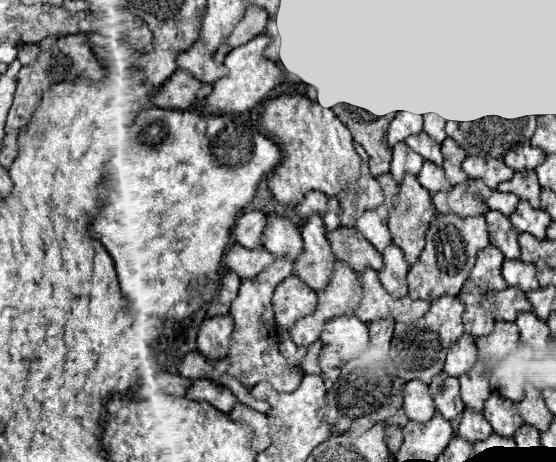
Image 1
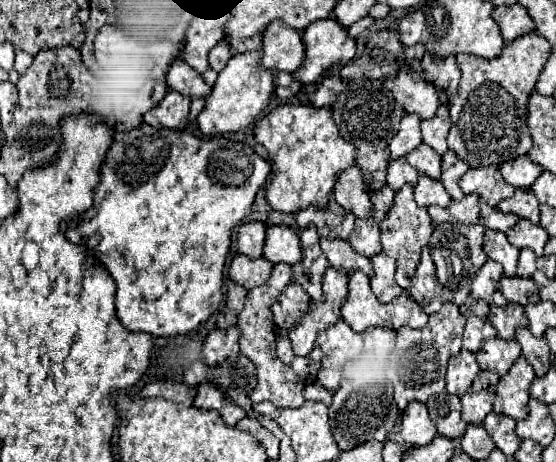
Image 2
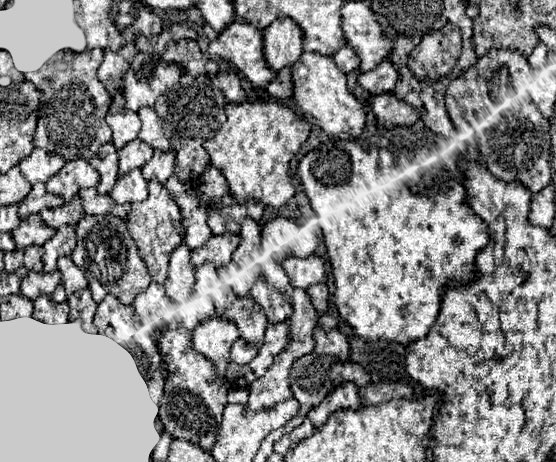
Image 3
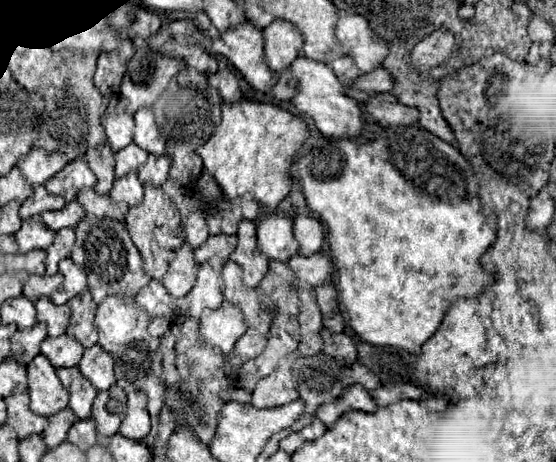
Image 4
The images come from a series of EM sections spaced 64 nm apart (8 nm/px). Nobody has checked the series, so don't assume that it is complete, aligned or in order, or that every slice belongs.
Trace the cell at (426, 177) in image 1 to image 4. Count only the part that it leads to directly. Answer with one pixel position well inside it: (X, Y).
(127, 189)

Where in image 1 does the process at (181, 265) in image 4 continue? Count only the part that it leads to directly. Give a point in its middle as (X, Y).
(394, 277)

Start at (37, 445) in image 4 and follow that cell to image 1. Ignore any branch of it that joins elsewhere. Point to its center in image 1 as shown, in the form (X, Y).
(529, 440)

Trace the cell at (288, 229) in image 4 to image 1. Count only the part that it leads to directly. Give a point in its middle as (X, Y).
(282, 239)

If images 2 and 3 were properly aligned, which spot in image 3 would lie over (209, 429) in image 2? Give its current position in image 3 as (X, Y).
(342, 432)

